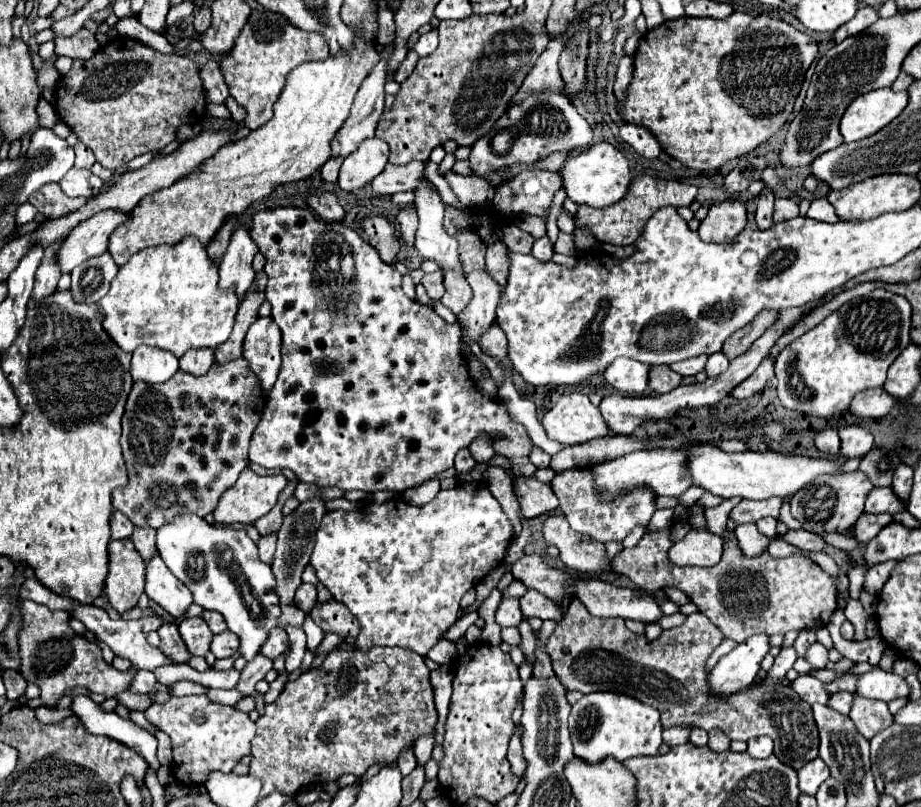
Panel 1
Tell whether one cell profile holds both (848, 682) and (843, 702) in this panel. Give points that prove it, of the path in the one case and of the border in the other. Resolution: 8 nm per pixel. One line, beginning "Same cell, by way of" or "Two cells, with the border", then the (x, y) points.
Two cells, with the border (831, 694), (840, 694), (841, 692), (848, 692), (854, 694)

